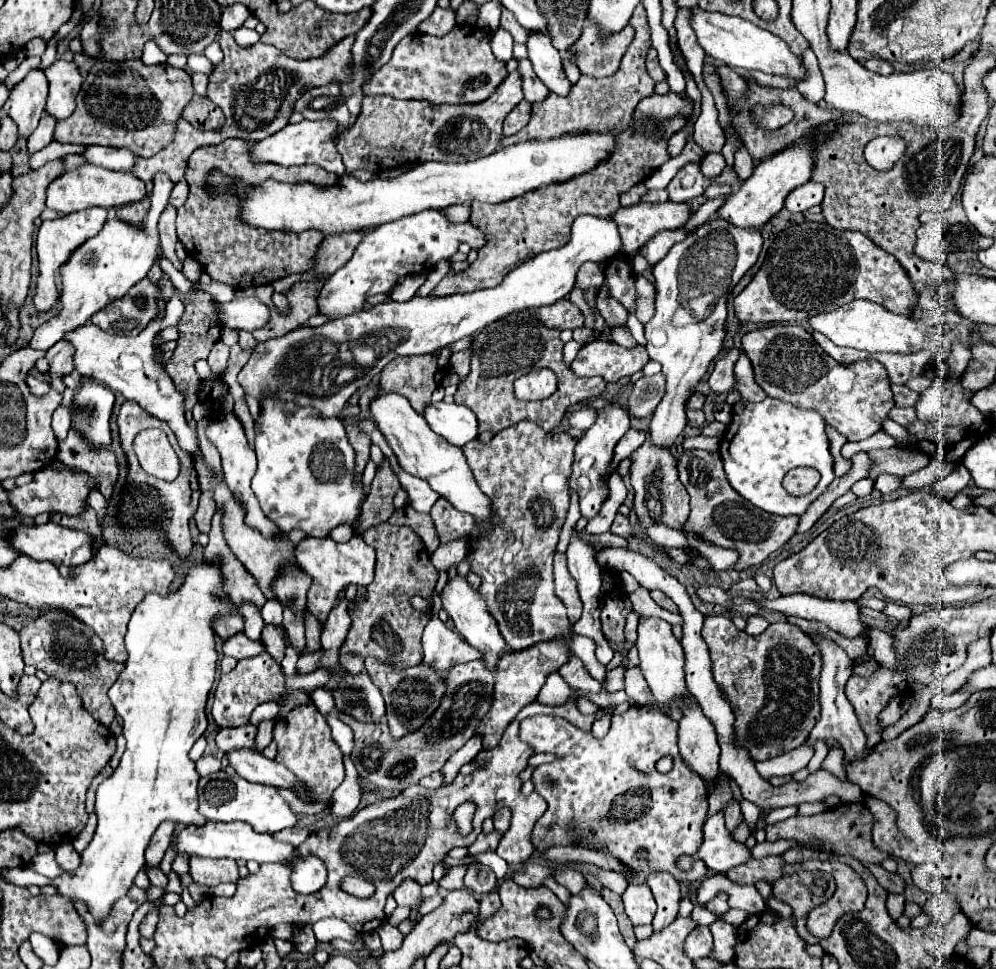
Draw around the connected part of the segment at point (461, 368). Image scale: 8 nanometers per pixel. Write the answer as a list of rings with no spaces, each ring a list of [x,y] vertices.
[[[461,350],[461,352],[453,354],[451,360],[449,360],[451,372],[457,374],[457,376],[461,376],[461,378],[465,378],[469,374],[469,358],[471,358],[469,350]]]

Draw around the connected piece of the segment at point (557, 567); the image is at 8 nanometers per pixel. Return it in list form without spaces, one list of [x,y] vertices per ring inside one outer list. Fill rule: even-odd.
[[[555,554],[555,562],[553,562],[553,582],[555,582],[555,592],[557,596],[563,600],[565,608],[567,608],[567,616],[569,622],[577,622],[581,618],[581,608],[583,602],[577,594],[577,582],[575,578],[569,574],[567,570],[567,562],[565,562],[565,554]]]

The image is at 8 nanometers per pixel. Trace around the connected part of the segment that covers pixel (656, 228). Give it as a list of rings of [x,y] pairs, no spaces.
[[[639,202],[629,208],[619,208],[613,214],[621,242],[623,252],[631,254],[637,248],[641,248],[649,238],[663,230],[681,228],[691,218],[691,206],[685,202],[663,202],[663,204],[645,204]]]

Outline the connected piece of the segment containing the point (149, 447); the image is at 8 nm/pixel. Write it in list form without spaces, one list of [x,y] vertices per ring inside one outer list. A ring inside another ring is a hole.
[[[143,430],[135,438],[135,452],[143,470],[155,478],[173,481],[180,472],[180,462],[161,430]]]

